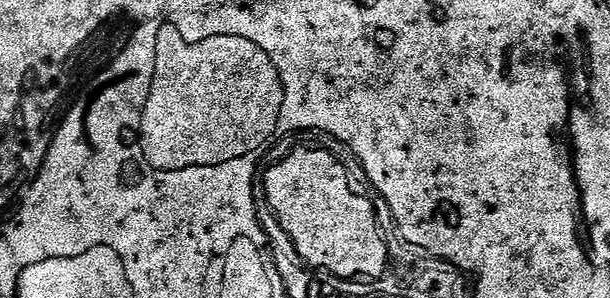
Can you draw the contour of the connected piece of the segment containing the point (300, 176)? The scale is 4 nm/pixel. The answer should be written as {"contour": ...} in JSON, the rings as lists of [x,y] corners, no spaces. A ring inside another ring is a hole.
{"contour":[[[302,152],[302,156],[286,160],[282,168],[274,168],[274,172],[270,172],[270,200],[274,200],[274,208],[278,208],[282,224],[290,228],[290,236],[294,236],[298,248],[302,248],[302,256],[306,256],[306,260],[326,264],[326,268],[334,268],[334,272],[342,272],[342,276],[378,276],[378,272],[382,272],[386,252],[382,249],[382,240],[378,240],[378,228],[374,228],[370,204],[366,204],[366,200],[358,200],[358,196],[346,188],[346,176],[342,176],[342,168],[338,168],[330,156],[322,156],[322,152]]]}

